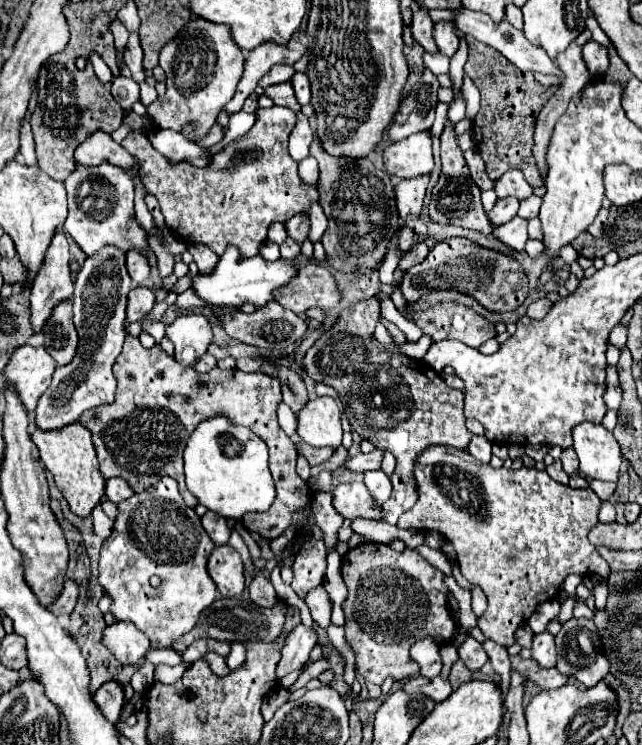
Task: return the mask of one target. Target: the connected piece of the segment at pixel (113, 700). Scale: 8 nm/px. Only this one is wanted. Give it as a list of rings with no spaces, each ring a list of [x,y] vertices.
[[[110,680],[98,688],[94,694],[94,702],[102,708],[102,714],[114,724],[120,718],[124,706],[124,690],[118,680]]]

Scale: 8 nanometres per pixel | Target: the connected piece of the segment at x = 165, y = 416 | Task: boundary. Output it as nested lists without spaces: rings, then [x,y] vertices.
[[[130,334],[126,336],[124,350],[114,364],[114,376],[118,380],[118,396],[114,404],[94,408],[78,418],[92,432],[104,478],[120,476],[134,492],[144,492],[162,476],[172,476],[180,484],[184,502],[194,508],[198,500],[184,484],[184,446],[202,420],[222,414],[234,424],[250,428],[270,450],[270,472],[276,484],[276,498],[266,512],[246,514],[242,518],[246,530],[258,532],[264,538],[278,538],[292,524],[292,512],[310,504],[308,484],[296,474],[296,446],[276,420],[276,408],[282,400],[276,378],[260,372],[246,374],[242,370],[220,368],[214,368],[208,374],[198,374],[194,368],[178,364],[160,348],[160,344],[154,344],[148,350]]]

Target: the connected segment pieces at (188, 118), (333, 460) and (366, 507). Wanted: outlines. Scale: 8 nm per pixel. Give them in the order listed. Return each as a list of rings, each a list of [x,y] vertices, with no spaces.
[[[194,16],[162,46],[160,66],[166,74],[166,94],[158,96],[158,100],[148,106],[148,114],[158,128],[172,128],[176,132],[182,130],[182,124],[194,122],[198,124],[200,140],[216,122],[224,104],[234,96],[244,72],[244,54],[230,36],[230,26]]]
[[[342,445],[335,449],[334,454],[326,462],[319,464],[317,466],[311,467],[311,478],[316,477],[312,476],[312,468],[320,468],[320,472],[324,470],[335,470],[336,468],[343,466],[348,460],[348,451]]]
[[[362,482],[338,484],[334,488],[334,508],[348,520],[354,518],[382,518],[380,510],[372,510],[370,494]]]

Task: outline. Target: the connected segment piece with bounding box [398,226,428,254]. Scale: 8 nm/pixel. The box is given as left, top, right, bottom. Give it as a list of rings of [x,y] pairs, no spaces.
[[[404,226],[400,230],[400,236],[398,236],[398,250],[400,250],[400,254],[408,254],[414,250],[414,246],[418,242],[426,242],[426,240],[428,240],[426,236],[420,236],[420,234],[416,234],[416,230]]]

